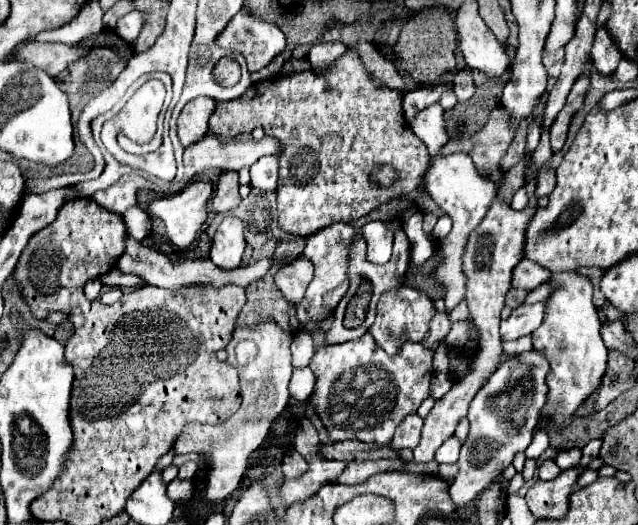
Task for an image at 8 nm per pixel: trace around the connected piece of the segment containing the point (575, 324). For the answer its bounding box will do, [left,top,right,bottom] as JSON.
[532,271,606,425]

